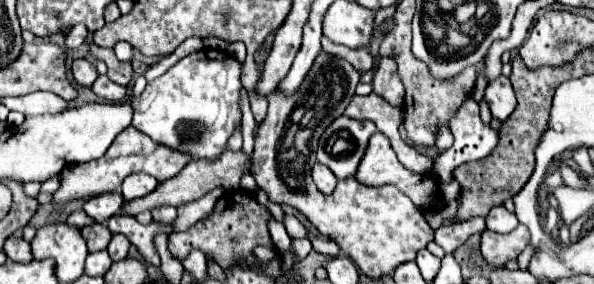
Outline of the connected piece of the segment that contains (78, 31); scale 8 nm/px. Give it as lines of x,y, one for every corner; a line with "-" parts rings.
75,25
67,35
65,35
65,49
77,49
85,39
87,39
87,27
85,25

